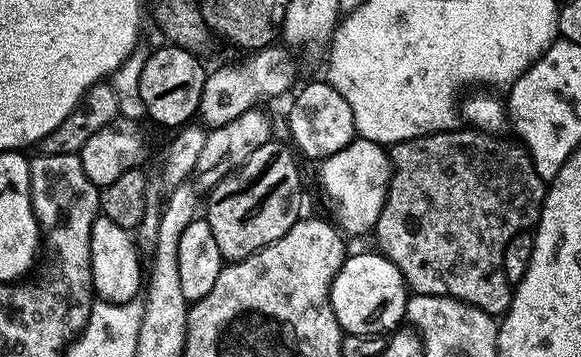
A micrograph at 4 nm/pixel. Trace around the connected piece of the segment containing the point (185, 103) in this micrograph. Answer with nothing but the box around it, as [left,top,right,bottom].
[142,46,206,129]

